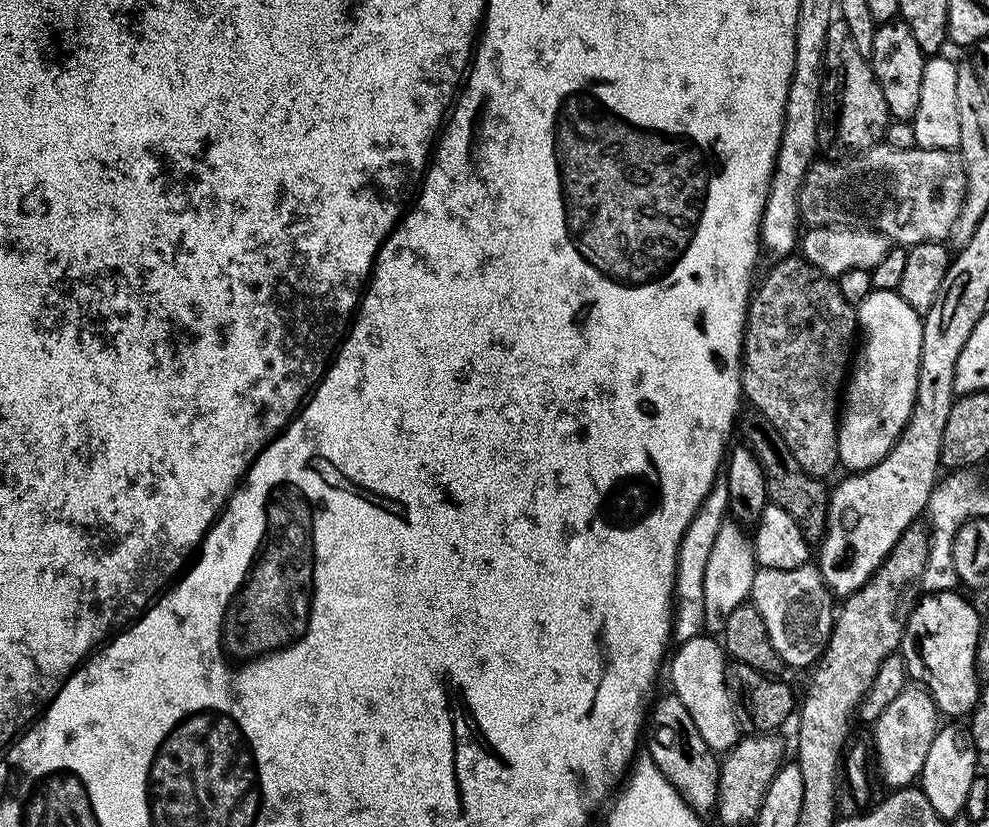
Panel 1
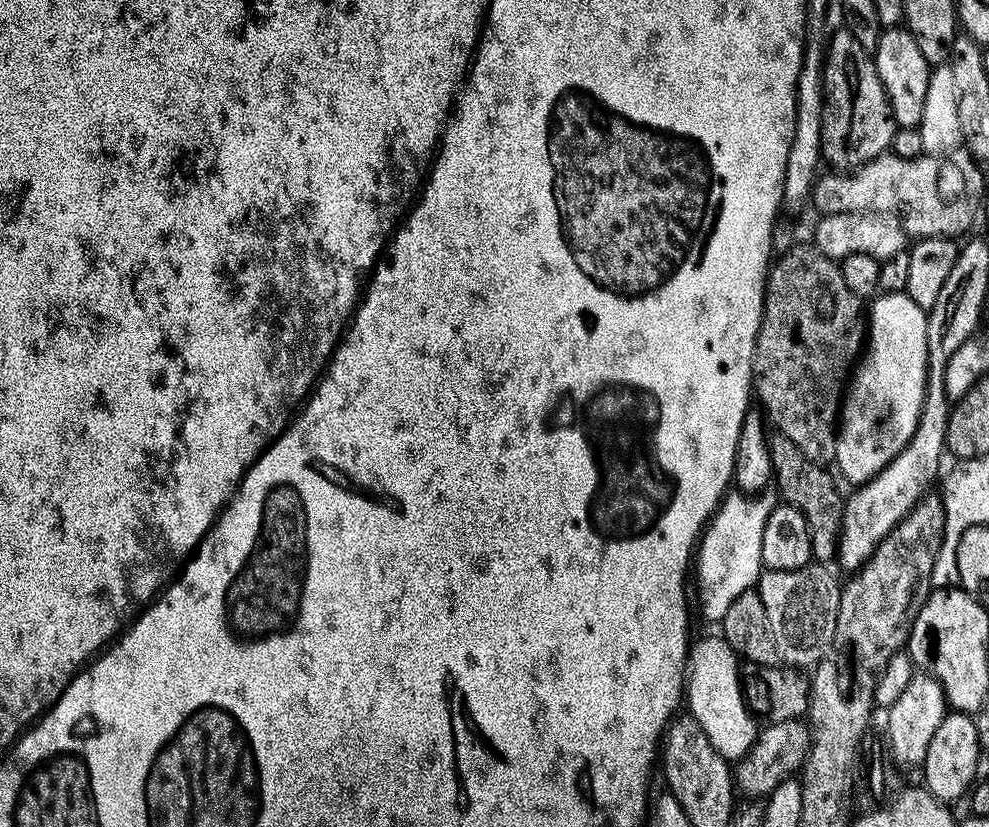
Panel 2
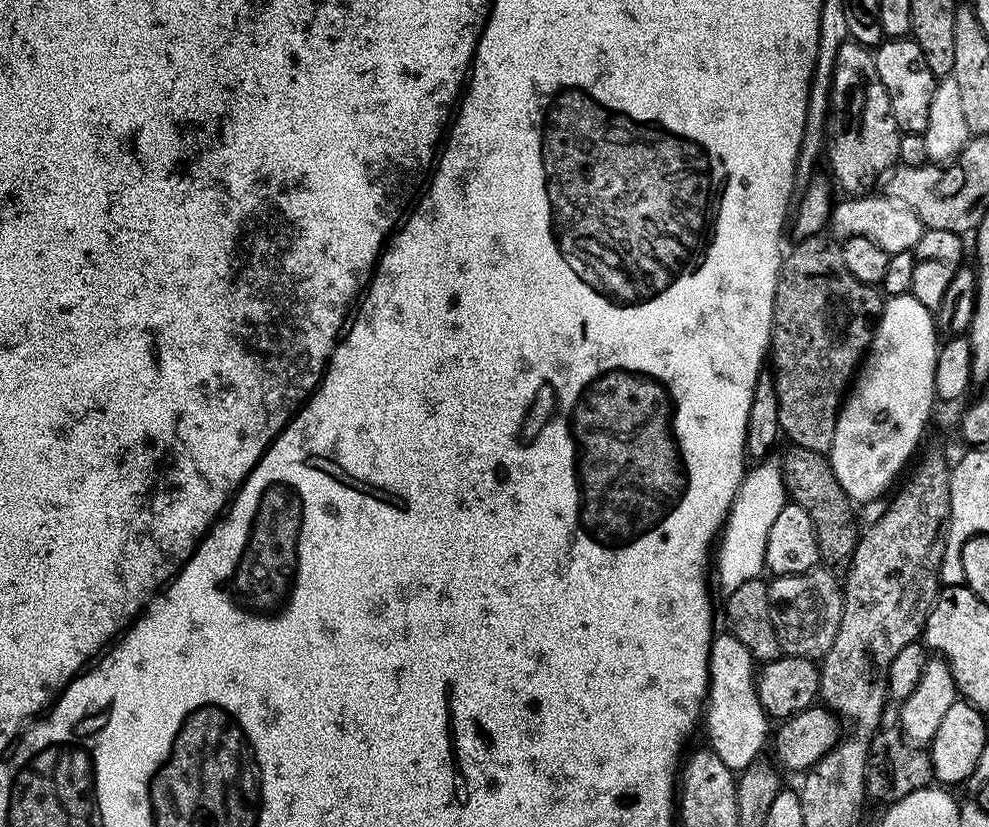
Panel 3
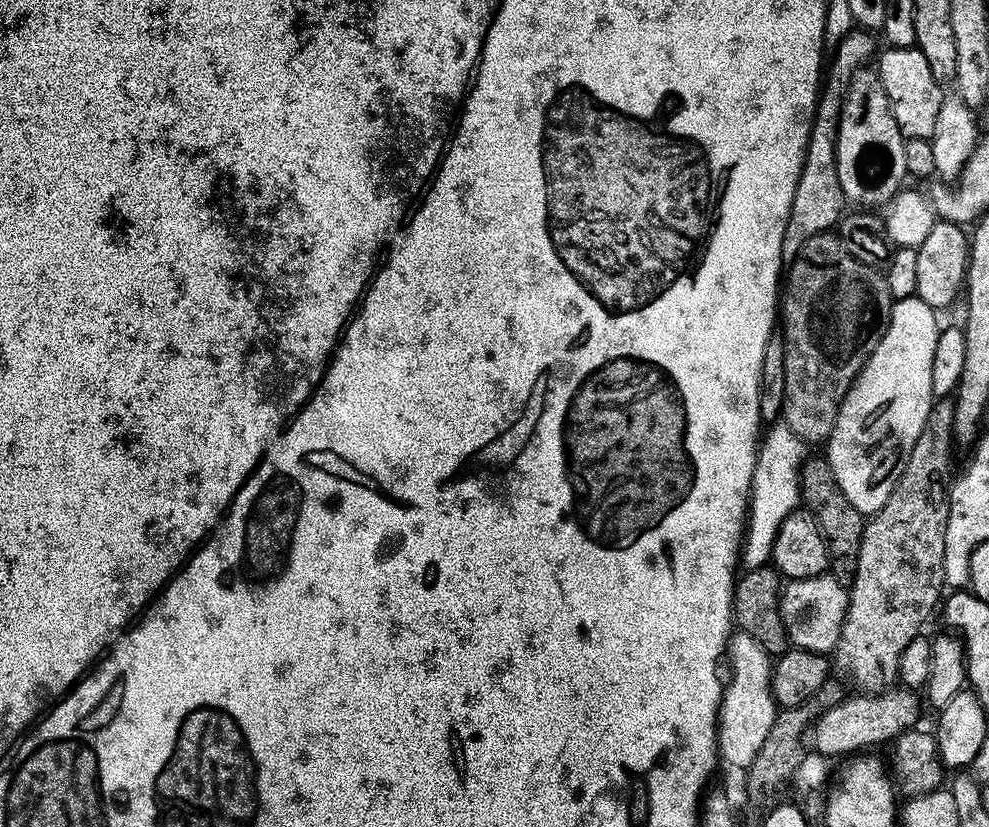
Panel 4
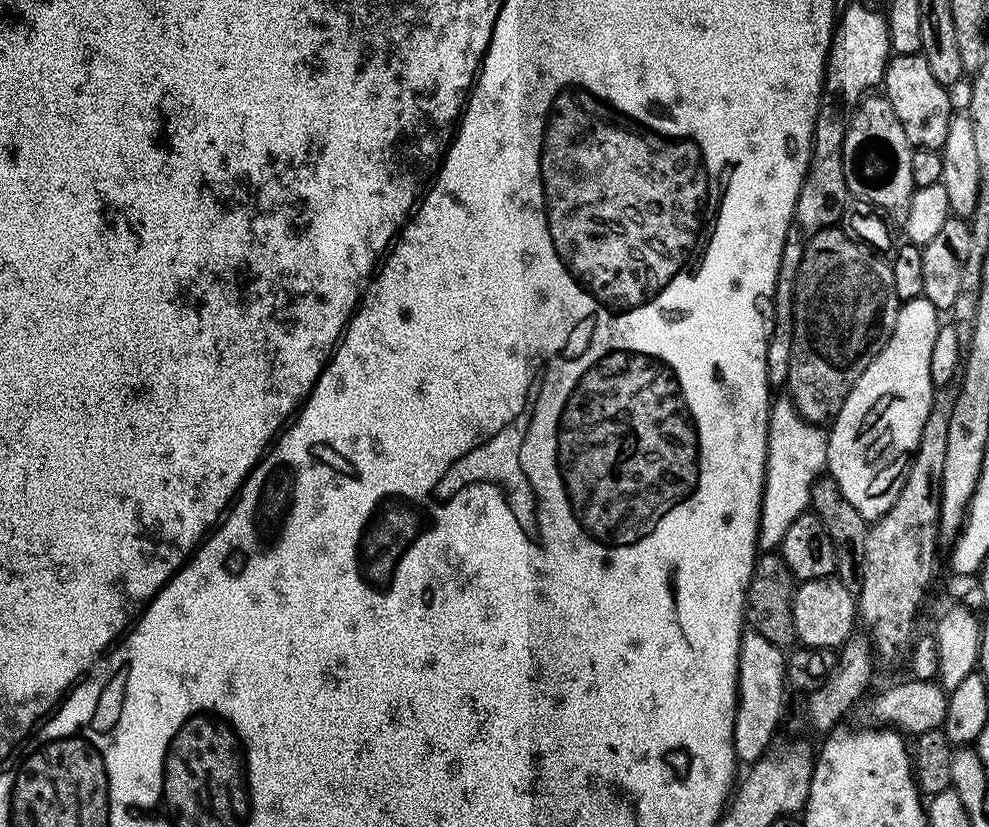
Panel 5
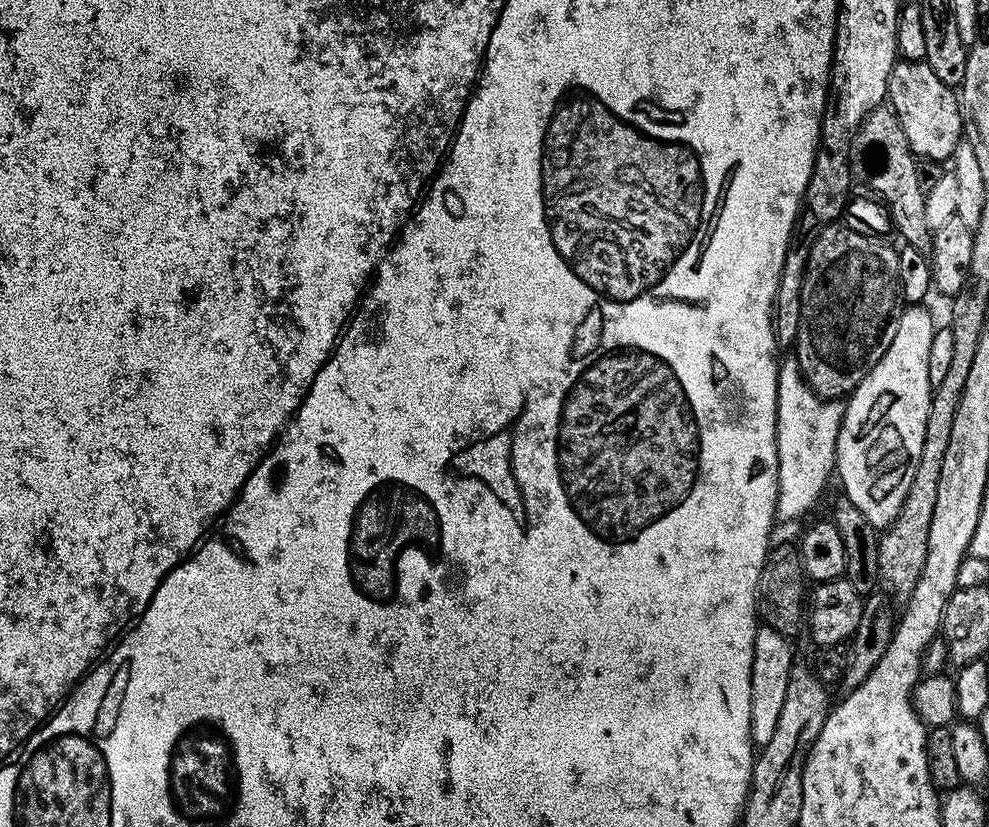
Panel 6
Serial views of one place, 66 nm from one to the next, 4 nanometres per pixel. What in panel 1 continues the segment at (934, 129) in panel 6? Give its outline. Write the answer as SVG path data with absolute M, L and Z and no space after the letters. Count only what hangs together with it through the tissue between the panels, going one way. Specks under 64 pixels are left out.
M894 19L876 25L873 54L870 57L873 74L878 86L882 86L882 98L886 98L888 115L892 120L911 121L918 110L918 97L922 95L922 70L926 57L924 51L914 42L910 26L902 19Z

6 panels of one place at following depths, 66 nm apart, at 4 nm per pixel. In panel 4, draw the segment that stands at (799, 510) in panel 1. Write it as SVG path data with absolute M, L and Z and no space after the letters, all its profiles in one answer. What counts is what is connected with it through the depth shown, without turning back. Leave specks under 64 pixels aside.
M809 457L800 469L800 497L803 507L815 514L823 531L830 557L830 570L837 582L844 587L851 587L856 576L858 550L866 523L865 515L858 511L852 502L841 492L833 470L825 457Z

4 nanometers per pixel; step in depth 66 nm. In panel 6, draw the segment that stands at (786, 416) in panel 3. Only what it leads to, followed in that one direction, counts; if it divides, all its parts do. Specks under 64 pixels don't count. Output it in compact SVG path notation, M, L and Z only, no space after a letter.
M837 222L826 225L818 234L816 241L812 243L810 258L806 266L806 274L802 282L802 294L800 295L802 318L798 322L794 358L800 364L800 372L804 376L805 382L820 396L824 397L825 400L840 400L845 394L852 393L862 382L862 378L866 378L868 371L880 361L882 354L886 354L886 350L890 350L890 342L894 342L894 333L898 331L898 322L900 321L900 313L902 311L900 283L898 282L898 258L900 254L895 247L892 249L887 244L888 242L887 239L879 236L867 236L864 232L849 228L847 223Z

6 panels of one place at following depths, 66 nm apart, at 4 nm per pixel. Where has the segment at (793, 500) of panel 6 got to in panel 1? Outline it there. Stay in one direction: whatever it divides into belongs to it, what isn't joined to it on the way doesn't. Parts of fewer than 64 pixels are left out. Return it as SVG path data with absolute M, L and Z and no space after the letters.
M725 522L714 538L714 547L710 550L710 559L706 562L706 578L702 600L704 602L704 632L723 634L730 614L738 610L752 595L752 583L757 570L756 555L752 549L749 533L736 522Z

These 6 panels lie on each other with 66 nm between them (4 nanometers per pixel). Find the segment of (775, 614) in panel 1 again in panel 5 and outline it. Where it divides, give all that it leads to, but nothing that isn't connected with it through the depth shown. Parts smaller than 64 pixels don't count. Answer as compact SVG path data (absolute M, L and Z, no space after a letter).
M836 574L806 580L795 585L792 593L792 613L797 641L805 648L839 649L848 641L858 624L858 600Z

